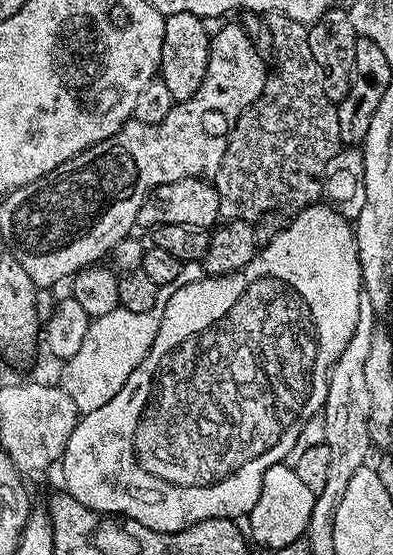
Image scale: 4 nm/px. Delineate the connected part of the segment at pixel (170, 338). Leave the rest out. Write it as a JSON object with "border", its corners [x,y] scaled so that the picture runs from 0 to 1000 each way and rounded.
{"border":[[[819,362],[779,373],[771,380],[756,382],[756,386],[730,400],[728,409],[712,420],[702,420],[702,427],[692,427],[692,434],[682,434],[677,445],[649,452],[641,470],[631,470],[631,477],[621,477],[621,485],[611,485],[588,495],[537,495],[532,499],[517,499],[509,506],[489,506],[478,514],[453,517],[448,528],[438,528],[438,535],[427,535],[427,550],[417,557],[417,578],[407,578],[407,593],[397,600],[397,614],[384,622],[377,643],[366,643],[366,650],[356,650],[356,658],[341,667],[336,679],[326,679],[316,701],[305,701],[305,708],[295,708],[295,715],[285,715],[285,723],[275,723],[275,730],[254,730],[254,737],[216,742],[216,746],[201,753],[198,764],[183,773],[183,787],[173,787],[173,802],[163,809],[153,829],[158,870],[168,876],[160,877],[165,890],[181,892],[196,906],[214,910],[226,921],[247,921],[270,932],[308,932],[313,937],[333,942],[354,942],[361,950],[374,950],[407,960],[466,957],[471,950],[486,950],[491,942],[506,942],[522,935],[593,935],[606,939],[613,937],[613,928],[616,933],[634,930],[641,910],[651,910],[651,895],[662,895],[662,874],[672,867],[672,852],[692,838],[702,838],[725,829],[728,818],[753,802],[753,795],[763,787],[776,762],[827,735],[840,665],[865,643],[865,636],[875,636],[885,614],[901,605],[906,578],[911,577],[911,559],[924,542],[926,526],[921,521],[916,470],[911,468],[911,443],[901,432],[901,411],[893,396],[880,395],[863,380],[850,378],[847,373]]]}

